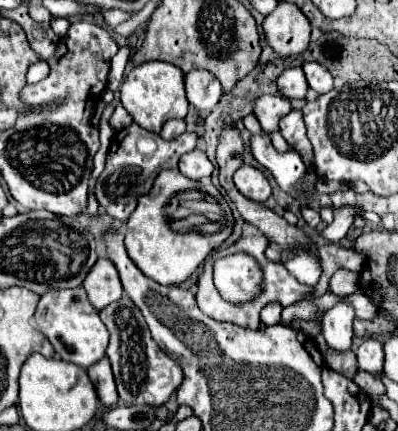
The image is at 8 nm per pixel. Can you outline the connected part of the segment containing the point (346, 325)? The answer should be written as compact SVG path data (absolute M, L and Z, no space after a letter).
M339 301L329 311L325 311L323 335L331 349L337 349L337 351L351 349L353 321L355 321L355 309L349 301Z

